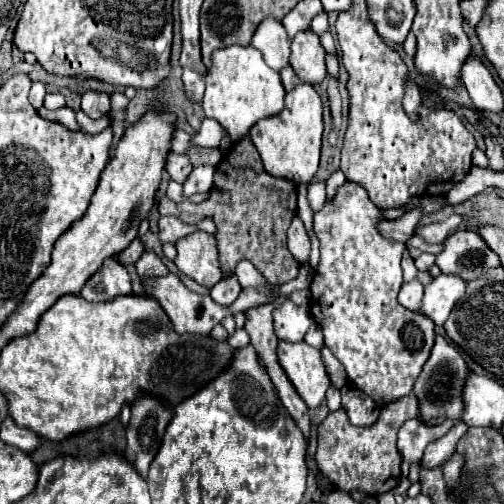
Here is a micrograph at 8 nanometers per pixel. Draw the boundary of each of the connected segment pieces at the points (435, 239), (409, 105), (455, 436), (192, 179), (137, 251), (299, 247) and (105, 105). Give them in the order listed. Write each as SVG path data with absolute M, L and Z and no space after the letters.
M452 214L448 220L444 222L436 222L436 224L428 224L428 226L420 226L416 228L416 234L422 236L426 242L430 244L442 244L446 240L446 236L462 224L462 216L458 214Z
M408 78L406 82L406 90L404 90L404 98L402 98L402 106L406 110L406 114L410 114L410 118L418 118L416 110L420 108L420 88L416 86L416 82L412 78Z
M460 422L460 424L454 426L446 436L430 442L430 444L426 446L426 450L424 450L424 456L422 456L420 464L422 464L424 468L436 468L436 466L440 466L440 464L448 458L448 454L454 452L458 440L466 434L466 430L468 430L468 426Z
M210 164L196 166L192 170L192 174L185 180L186 183L190 184L184 184L184 190L187 190L186 196L192 196L196 192L208 192L208 190L212 190L212 186L214 186L214 170L216 168L210 166Z
M134 240L118 258L120 258L120 262L128 262L128 264L134 264L140 256L142 256L142 252L144 252L144 246L142 246L142 242L140 240Z
M298 216L292 220L292 226L288 230L288 250L300 262L308 262L308 256L310 256L310 236L308 236L308 232L306 232L306 228Z
M86 92L82 96L82 112L88 114L92 120L98 120L110 109L110 97L105 92Z

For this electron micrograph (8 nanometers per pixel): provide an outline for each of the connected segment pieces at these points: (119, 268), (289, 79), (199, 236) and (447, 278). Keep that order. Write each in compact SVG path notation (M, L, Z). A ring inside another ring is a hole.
M106 258L98 272L84 284L80 296L88 302L108 302L130 292L132 286L126 268L116 258Z
M286 66L286 68L280 72L280 76L282 76L282 84L284 84L286 92L290 92L290 90L300 82L300 78L294 74L294 70L292 70L290 66Z
M194 232L176 242L176 268L198 284L212 288L222 280L216 238L205 232Z
M440 274L424 286L420 314L430 318L436 326L442 326L452 312L458 298L464 294L466 282L454 274Z

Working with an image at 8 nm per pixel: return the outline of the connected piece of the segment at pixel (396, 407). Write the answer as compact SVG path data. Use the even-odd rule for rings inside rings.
M414 392L392 402L390 406L384 406L380 418L368 428L352 426L348 422L344 408L328 414L326 420L318 426L316 462L320 472L332 482L334 488L344 492L352 492L356 488L364 494L380 496L384 492L394 490L396 484L400 482L400 464L402 464L402 456L396 448L396 434L406 420L418 416L420 416L418 398L414 396Z

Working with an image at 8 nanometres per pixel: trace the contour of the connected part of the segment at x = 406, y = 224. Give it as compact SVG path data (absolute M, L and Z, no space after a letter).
M412 210L412 212L408 212L408 214L404 214L402 218L398 218L398 220L392 220L392 222L388 222L388 220L382 220L382 222L378 222L378 232L380 232L380 236L384 236L386 240L392 240L392 242L408 242L410 240L410 236L414 234L414 226L416 226L416 222L420 220L420 216L422 216L422 212L418 212L418 210Z

